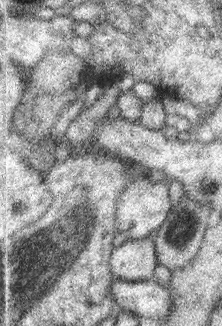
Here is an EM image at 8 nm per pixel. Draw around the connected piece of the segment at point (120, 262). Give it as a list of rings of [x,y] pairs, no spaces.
[[[130,239],[113,254],[112,274],[114,281],[150,281],[156,275],[159,252],[155,239]]]

